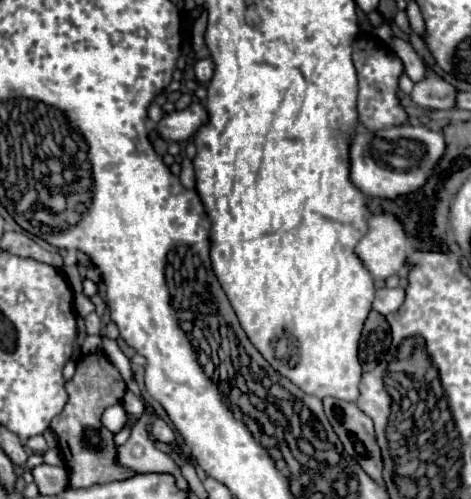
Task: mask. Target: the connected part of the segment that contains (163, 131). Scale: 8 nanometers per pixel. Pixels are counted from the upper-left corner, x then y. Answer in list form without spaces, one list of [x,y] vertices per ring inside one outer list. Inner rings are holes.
[[[192,103],[184,111],[164,115],[158,123],[158,131],[166,141],[186,141],[202,125],[208,123],[208,111],[200,103]]]

